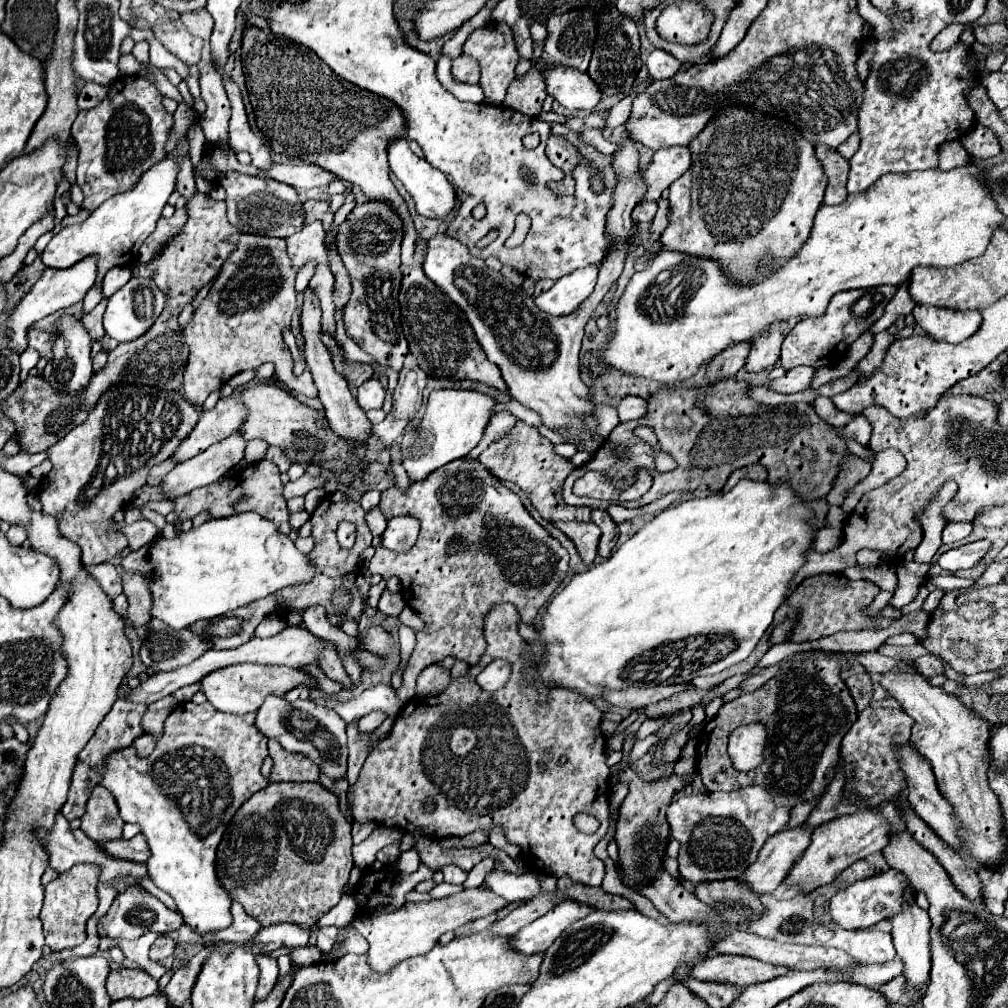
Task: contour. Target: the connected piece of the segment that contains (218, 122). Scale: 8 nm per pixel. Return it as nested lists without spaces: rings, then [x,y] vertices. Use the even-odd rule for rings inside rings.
[[[211,62],[201,66],[201,98],[207,104],[205,120],[201,120],[201,128],[205,132],[205,138],[211,144],[227,144],[227,124],[231,116],[231,106],[221,82],[221,74],[217,68],[213,68]]]

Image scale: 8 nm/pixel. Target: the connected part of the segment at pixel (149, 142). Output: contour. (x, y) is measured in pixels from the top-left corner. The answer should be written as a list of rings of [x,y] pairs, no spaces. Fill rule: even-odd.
[[[119,76],[99,106],[77,114],[71,136],[79,148],[77,184],[85,194],[81,210],[93,212],[107,198],[131,190],[143,172],[167,158],[165,142],[173,128],[173,114],[165,112],[161,100],[163,94],[149,80]]]

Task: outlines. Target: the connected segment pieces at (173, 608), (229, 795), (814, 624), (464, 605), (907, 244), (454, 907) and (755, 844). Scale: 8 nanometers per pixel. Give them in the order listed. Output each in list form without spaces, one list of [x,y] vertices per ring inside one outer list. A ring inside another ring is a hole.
[[[255,512],[209,518],[205,524],[187,532],[179,530],[173,538],[157,536],[139,550],[131,550],[121,560],[121,568],[127,574],[143,574],[147,578],[147,586],[153,596],[151,616],[165,622],[173,630],[187,628],[197,620],[213,620],[217,616],[223,616],[225,612],[247,606],[253,600],[265,598],[267,594],[273,594],[283,586],[309,582],[315,574],[315,568],[307,562],[307,556],[293,546],[289,536],[281,534],[273,522],[263,520]]]
[[[181,702],[167,716],[163,736],[157,740],[155,750],[149,756],[141,758],[133,746],[127,746],[123,750],[115,750],[103,764],[99,784],[113,794],[119,816],[125,822],[139,824],[141,834],[147,838],[153,854],[147,860],[151,880],[175,900],[179,914],[199,936],[231,926],[231,898],[217,880],[215,852],[239,806],[269,784],[259,772],[261,762],[267,758],[267,738],[257,732],[253,720],[255,714],[231,716],[215,710],[209,702]]]
[[[815,574],[805,578],[797,590],[783,602],[781,610],[775,612],[773,624],[779,624],[787,618],[787,614],[797,614],[795,630],[791,632],[793,642],[807,642],[831,636],[839,630],[867,630],[873,628],[873,618],[863,614],[863,610],[873,602],[873,598],[881,592],[879,586],[871,582],[855,582],[843,574]]]
[[[459,458],[455,462],[449,462],[443,468],[431,472],[423,482],[413,482],[407,492],[401,492],[397,486],[391,486],[381,494],[380,508],[386,520],[401,514],[409,514],[421,520],[419,540],[409,552],[395,554],[387,548],[377,548],[373,560],[369,562],[371,574],[381,574],[383,578],[395,574],[401,580],[403,600],[425,622],[425,628],[417,632],[415,650],[405,668],[403,684],[397,690],[397,698],[403,704],[415,696],[415,680],[423,668],[441,662],[445,656],[465,660],[471,666],[479,662],[479,658],[485,652],[483,616],[491,606],[511,602],[517,608],[523,622],[535,624],[539,608],[551,598],[551,594],[559,588],[559,584],[567,574],[569,568],[567,550],[555,538],[551,538],[543,526],[539,526],[531,518],[531,514],[523,508],[519,496],[513,494],[509,488],[505,488],[501,480],[495,478],[479,460]],[[531,586],[533,586],[533,618],[531,618]]]
[[[967,164],[949,172],[933,168],[909,174],[887,174],[865,192],[849,194],[843,204],[823,204],[803,248],[787,260],[787,264],[773,268],[765,278],[749,286],[737,284],[729,278],[717,260],[707,256],[687,256],[685,252],[675,250],[661,250],[647,270],[635,272],[629,280],[615,306],[617,318],[613,336],[597,352],[597,358],[625,374],[673,386],[675,382],[691,378],[705,362],[723,352],[723,348],[739,342],[753,342],[765,336],[775,322],[823,316],[829,300],[837,292],[883,284],[899,286],[909,280],[915,266],[955,266],[981,256],[991,240],[993,228],[1003,226],[1005,220],[1007,218],[1003,218],[987,192],[979,166]]]
[[[471,888],[471,890],[463,890],[459,894],[453,894],[449,898],[441,898],[441,900],[405,902],[399,910],[389,912],[389,914],[359,916],[357,920],[353,920],[349,924],[349,928],[357,930],[369,942],[367,964],[371,966],[371,970],[375,970],[379,974],[387,974],[401,960],[429,952],[441,934],[445,934],[449,930],[457,930],[463,924],[477,920],[481,916],[487,916],[491,912],[499,912],[505,906],[507,906],[507,902],[501,896],[493,894],[491,890]]]
[[[747,786],[743,790],[733,792],[701,792],[695,796],[677,798],[667,810],[667,822],[673,826],[671,836],[681,842],[679,852],[679,870],[681,876],[693,884],[701,884],[705,880],[723,880],[723,878],[739,878],[743,870],[757,860],[759,850],[765,840],[779,832],[789,820],[787,808],[777,808],[771,796],[761,786]]]

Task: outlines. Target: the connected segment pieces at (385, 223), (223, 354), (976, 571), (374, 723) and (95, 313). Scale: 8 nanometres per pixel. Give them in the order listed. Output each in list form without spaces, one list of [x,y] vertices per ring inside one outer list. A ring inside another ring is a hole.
[[[365,200],[357,204],[345,222],[337,230],[337,250],[351,276],[351,300],[345,306],[343,322],[347,336],[367,354],[371,354],[379,366],[401,370],[409,352],[407,340],[399,320],[399,288],[401,288],[401,252],[403,220],[395,216],[395,210],[387,202]]]
[[[241,234],[237,250],[225,260],[209,294],[199,308],[195,308],[189,324],[183,326],[185,344],[189,346],[189,360],[183,372],[185,398],[193,404],[203,404],[205,398],[231,376],[255,370],[263,362],[275,364],[277,376],[289,386],[289,390],[315,398],[317,388],[313,378],[295,378],[291,354],[281,346],[281,330],[291,326],[295,306],[295,270],[285,252],[285,240]]]
[[[980,561],[975,567],[968,570],[956,571],[954,575],[961,578],[973,578],[974,580],[978,580],[982,577],[986,568],[987,566]]]
[[[371,712],[359,720],[359,730],[361,732],[373,732],[377,726],[381,726],[381,722],[385,718],[387,718],[385,712]]]
[[[101,300],[89,314],[85,314],[81,318],[81,324],[87,326],[87,334],[91,336],[91,340],[101,340],[105,330],[103,330],[103,312],[105,312],[107,300]]]

